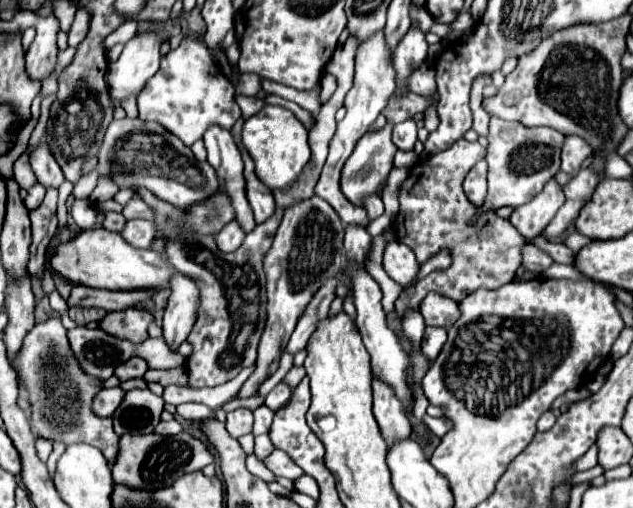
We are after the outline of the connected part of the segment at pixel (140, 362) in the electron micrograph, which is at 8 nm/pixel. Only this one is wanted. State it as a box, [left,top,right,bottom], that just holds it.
[114,356,148,382]

